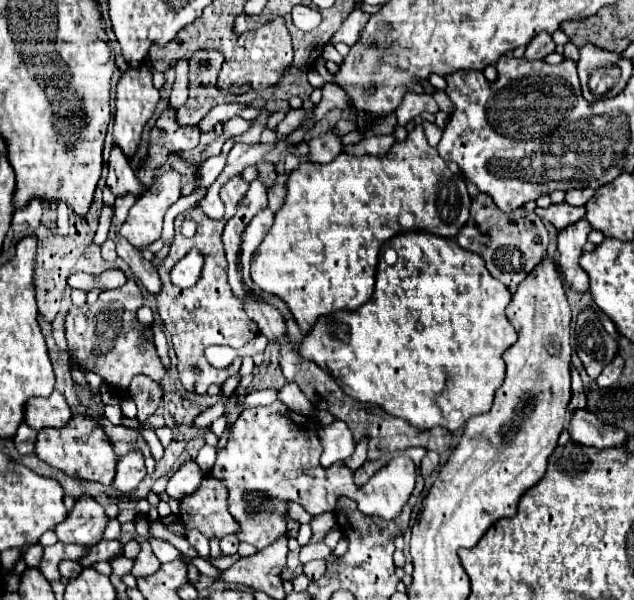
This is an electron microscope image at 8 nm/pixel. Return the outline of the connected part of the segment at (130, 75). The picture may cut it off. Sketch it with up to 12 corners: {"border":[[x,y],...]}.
{"border":[[150,63],[116,85],[114,143],[130,157],[160,99]]}

